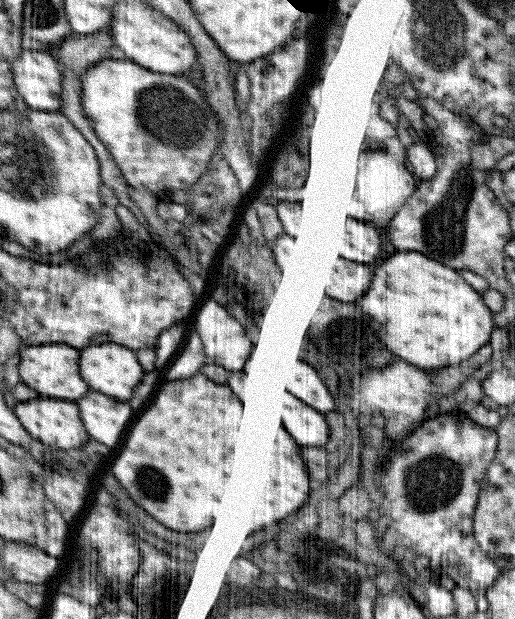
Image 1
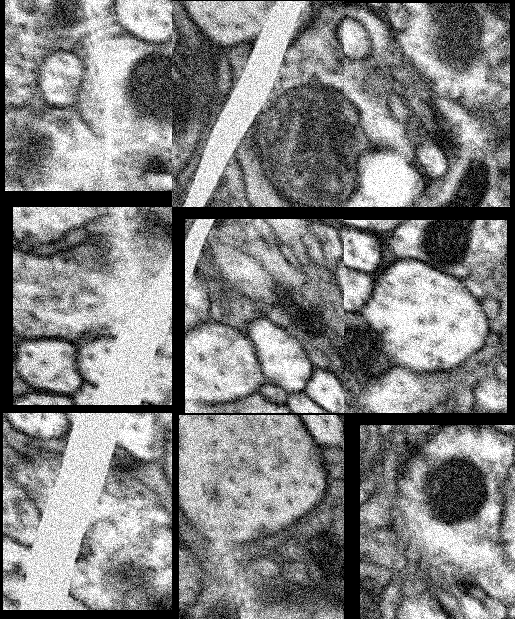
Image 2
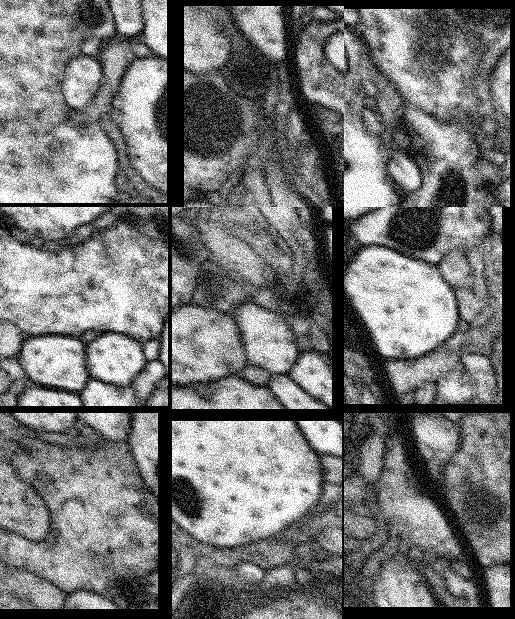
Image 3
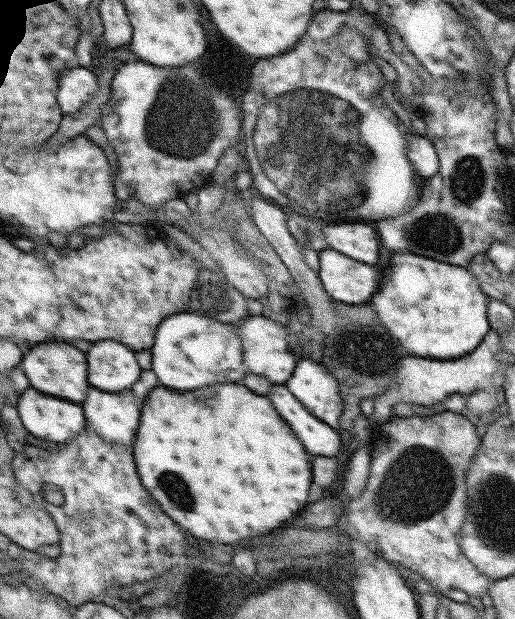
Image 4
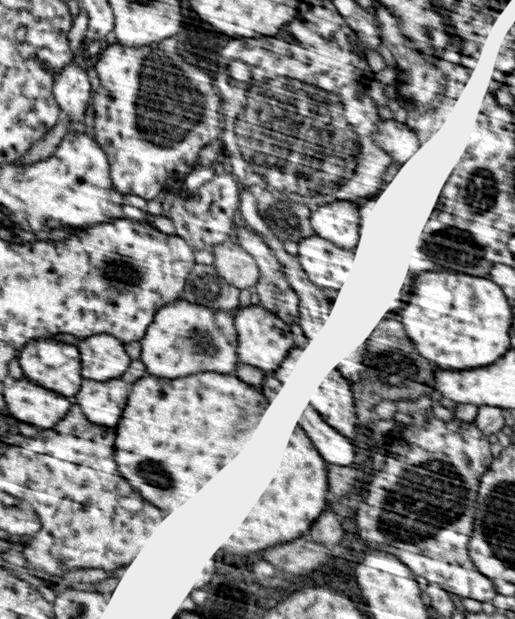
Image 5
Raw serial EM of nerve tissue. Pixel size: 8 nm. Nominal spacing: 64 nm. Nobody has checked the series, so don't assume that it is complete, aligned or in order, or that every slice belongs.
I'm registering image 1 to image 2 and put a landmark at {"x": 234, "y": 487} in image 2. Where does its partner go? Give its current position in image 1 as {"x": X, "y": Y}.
{"x": 182, "y": 476}

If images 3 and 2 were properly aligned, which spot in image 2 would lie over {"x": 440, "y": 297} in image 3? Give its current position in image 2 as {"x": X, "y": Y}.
{"x": 470, "y": 310}

